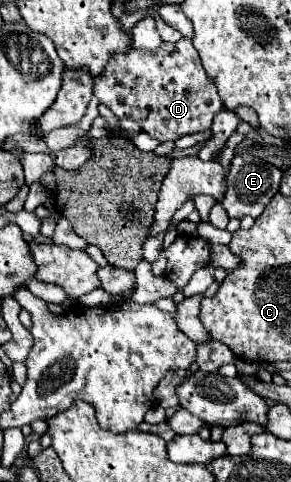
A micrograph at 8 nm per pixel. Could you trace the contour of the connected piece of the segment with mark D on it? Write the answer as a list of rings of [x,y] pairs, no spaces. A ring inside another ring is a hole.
[[[190,39],[162,43],[156,51],[130,49],[126,55],[114,55],[110,67],[94,81],[94,95],[118,119],[134,119],[160,143],[174,143],[188,133],[210,129],[214,115],[224,107]]]

